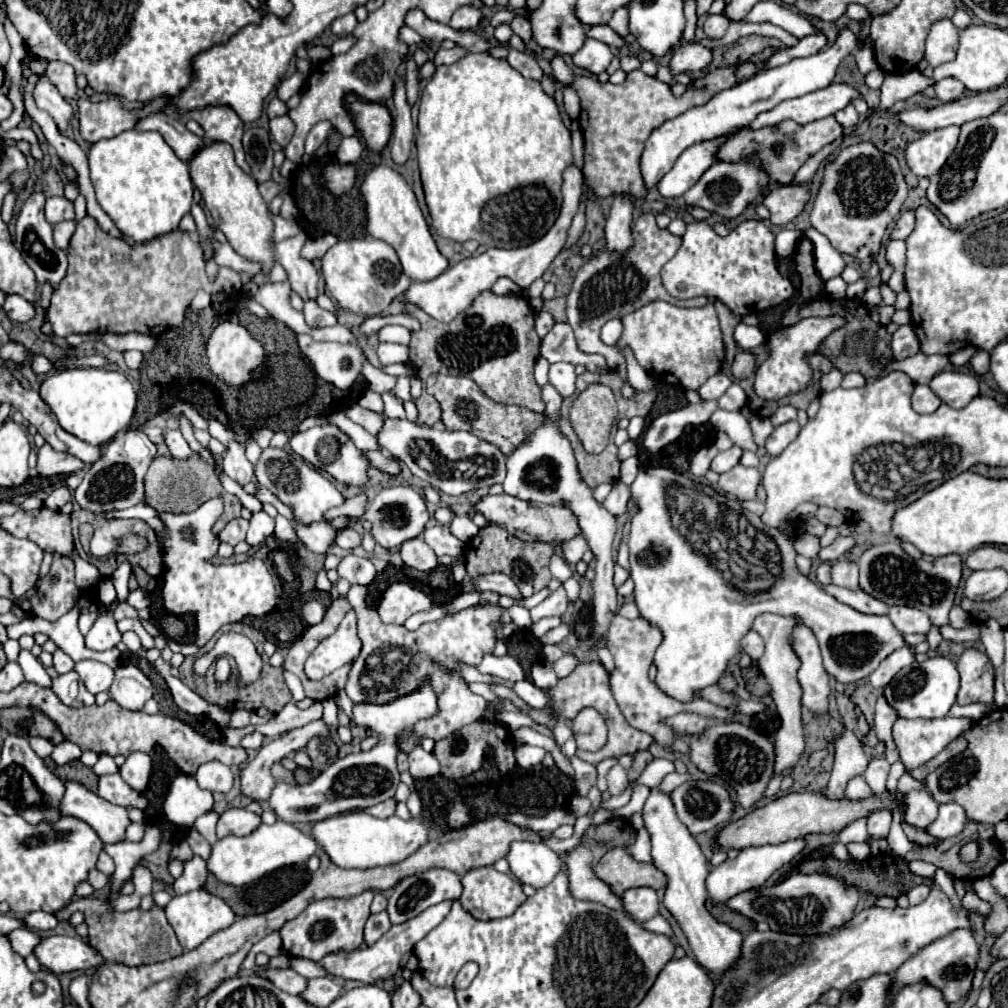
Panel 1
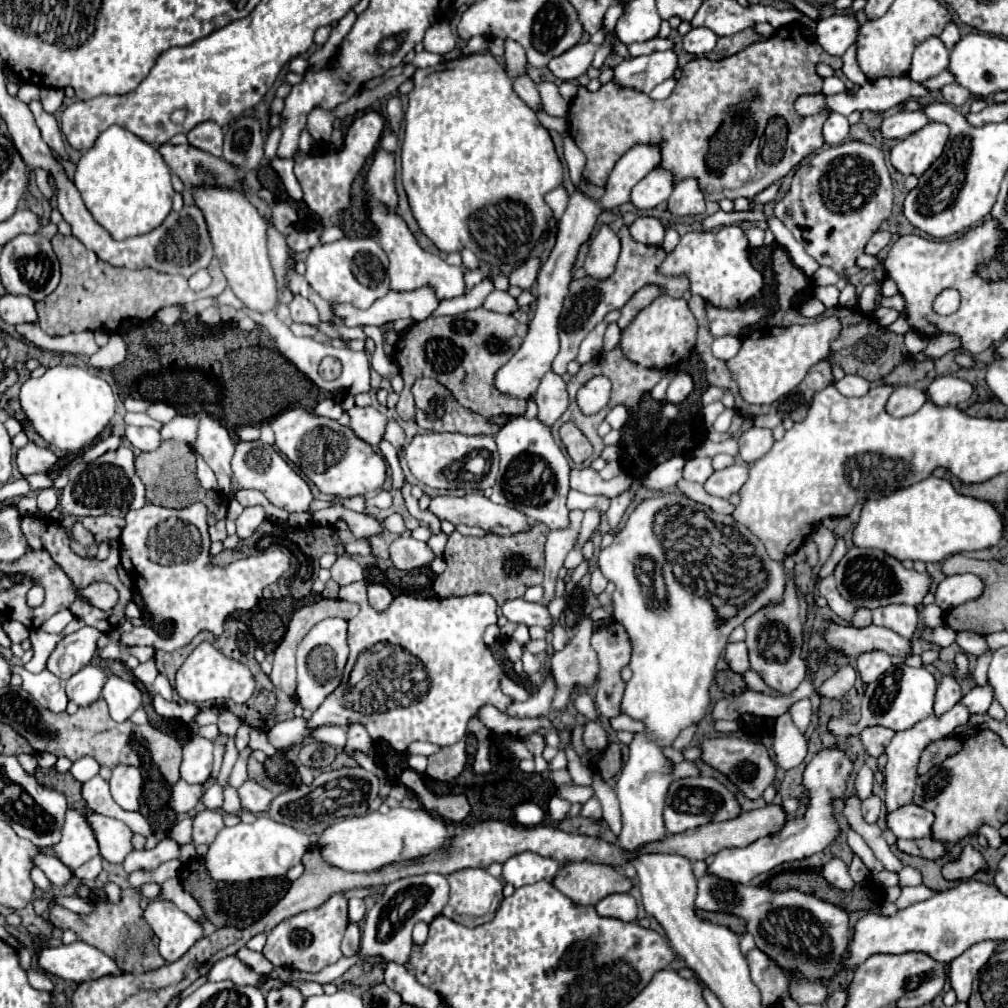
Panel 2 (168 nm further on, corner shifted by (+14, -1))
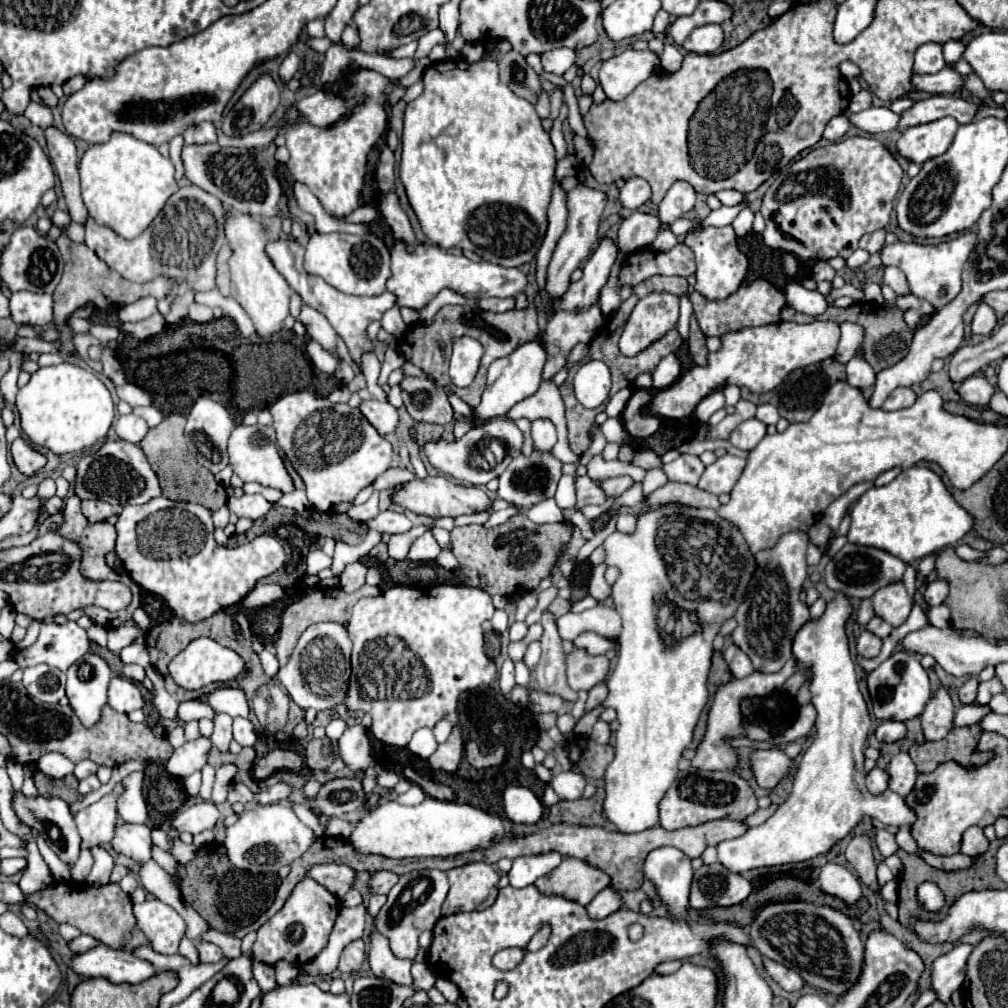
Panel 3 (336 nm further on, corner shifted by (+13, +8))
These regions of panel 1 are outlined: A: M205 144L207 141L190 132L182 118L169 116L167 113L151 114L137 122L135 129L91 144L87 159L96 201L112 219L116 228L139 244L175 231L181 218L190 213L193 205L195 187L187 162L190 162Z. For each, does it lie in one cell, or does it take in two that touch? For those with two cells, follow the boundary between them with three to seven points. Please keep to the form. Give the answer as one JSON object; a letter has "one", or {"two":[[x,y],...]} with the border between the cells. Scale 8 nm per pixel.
{"A":{"two":[[134,129],[157,131],[163,141],[186,163]]}}

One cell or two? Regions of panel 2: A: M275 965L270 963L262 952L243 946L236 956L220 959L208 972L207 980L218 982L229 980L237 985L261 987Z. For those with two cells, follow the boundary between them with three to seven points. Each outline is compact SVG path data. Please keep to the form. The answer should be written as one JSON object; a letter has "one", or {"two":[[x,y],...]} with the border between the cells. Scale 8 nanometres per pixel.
{"A":{"two":[[236,956],[258,972],[267,975]]}}

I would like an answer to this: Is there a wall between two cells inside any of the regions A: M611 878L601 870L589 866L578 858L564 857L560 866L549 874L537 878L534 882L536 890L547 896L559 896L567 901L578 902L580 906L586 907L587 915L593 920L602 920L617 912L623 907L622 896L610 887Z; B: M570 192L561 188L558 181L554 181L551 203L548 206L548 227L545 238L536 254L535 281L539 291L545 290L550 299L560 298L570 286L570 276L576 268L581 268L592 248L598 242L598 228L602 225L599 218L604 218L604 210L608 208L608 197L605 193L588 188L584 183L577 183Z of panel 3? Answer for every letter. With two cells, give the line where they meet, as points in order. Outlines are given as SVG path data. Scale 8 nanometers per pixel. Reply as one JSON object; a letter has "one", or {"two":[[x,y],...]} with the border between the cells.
{"A":{"two":[[609,887],[604,887],[586,907]]},"B":{"two":[[566,192],[566,225],[548,262],[544,289]]}}

